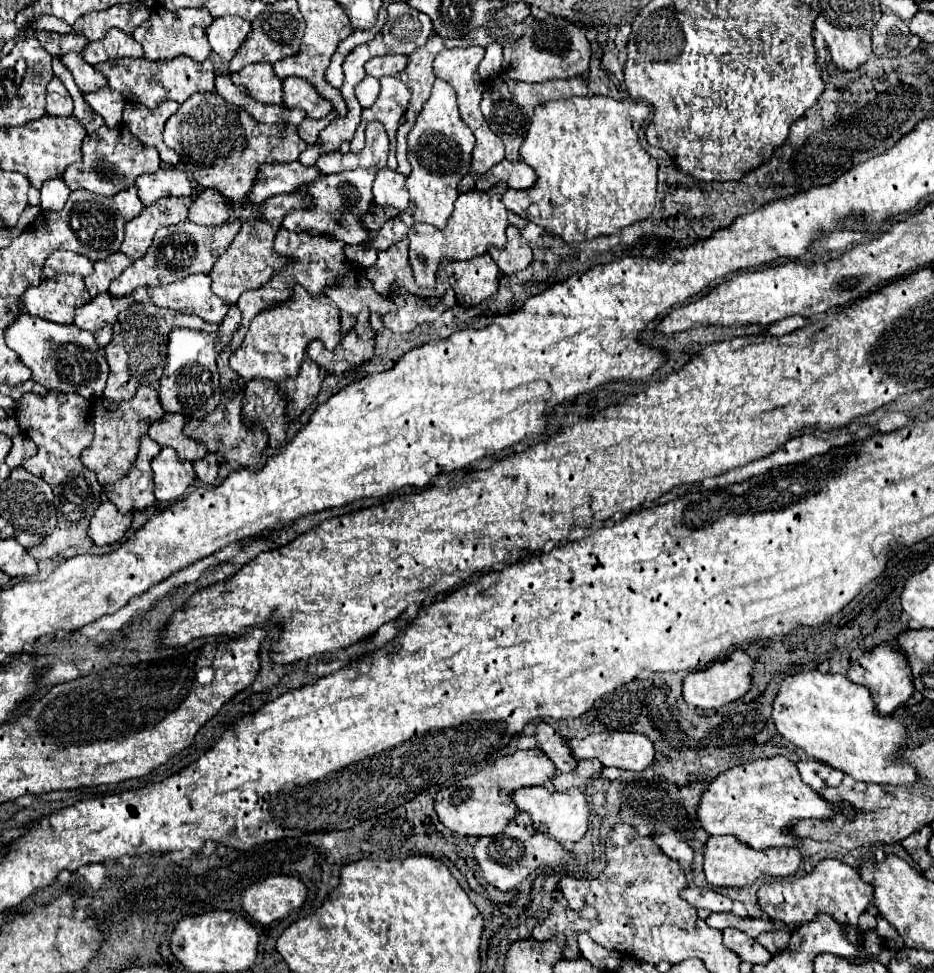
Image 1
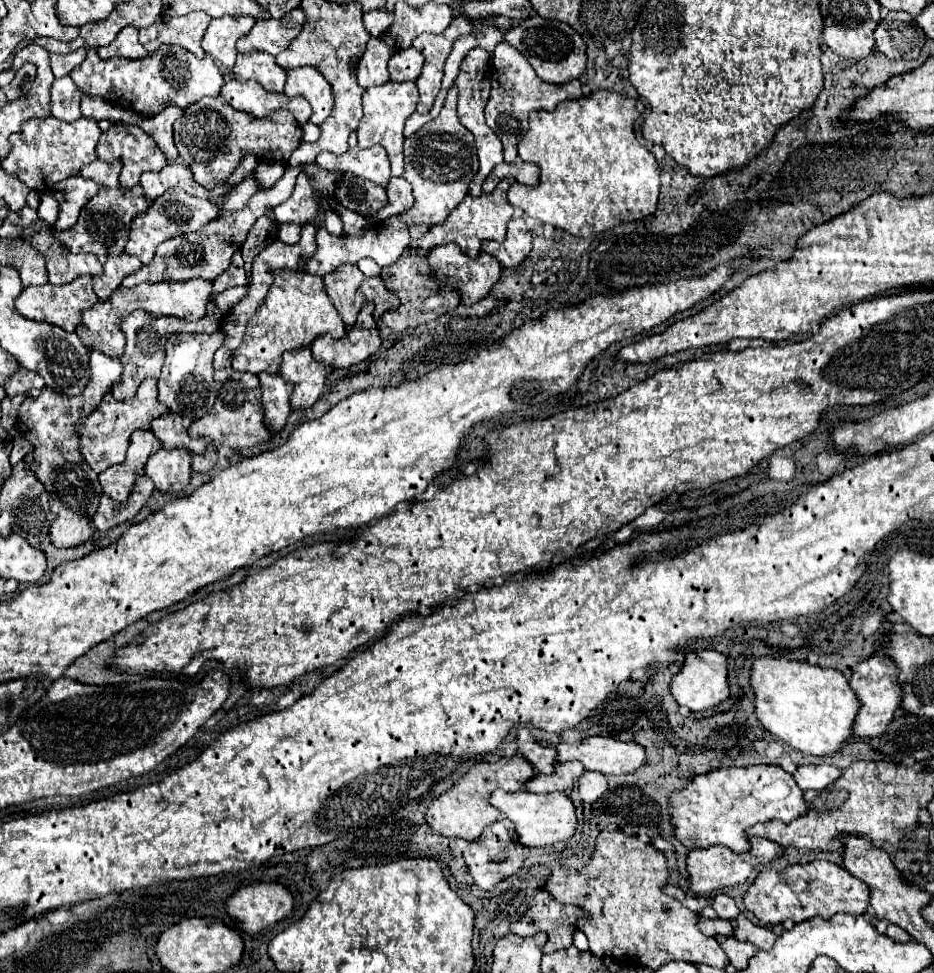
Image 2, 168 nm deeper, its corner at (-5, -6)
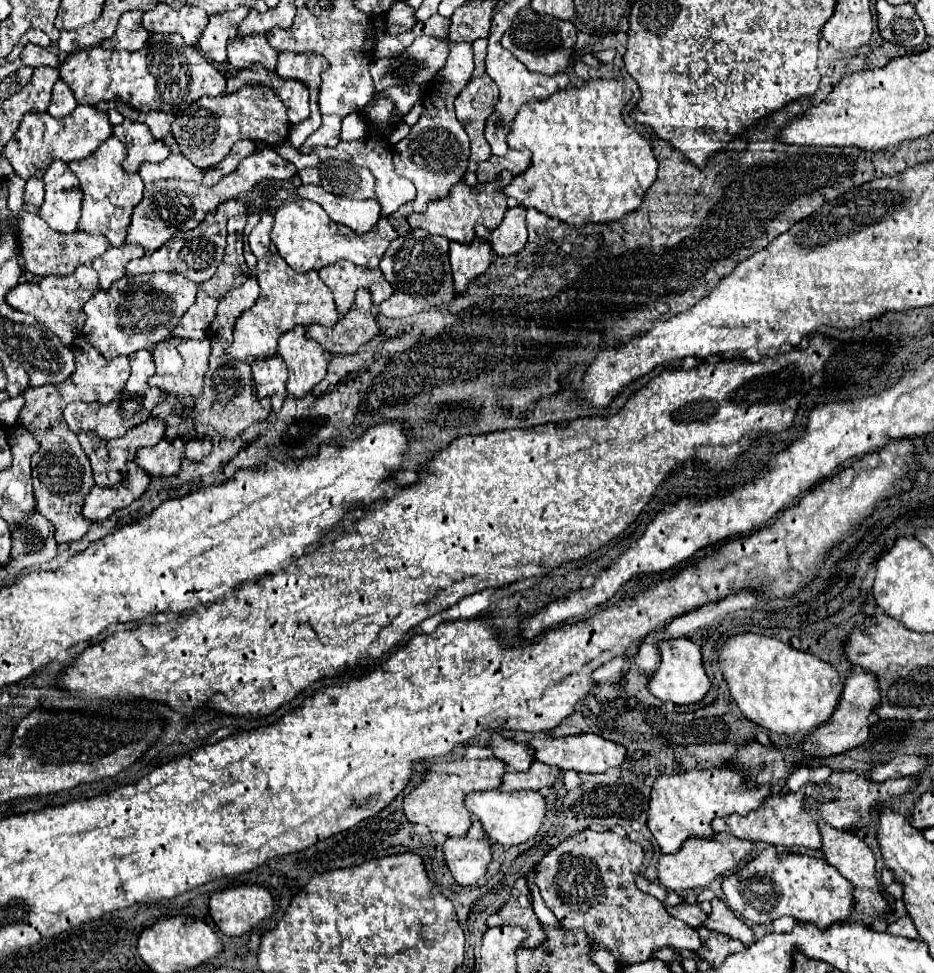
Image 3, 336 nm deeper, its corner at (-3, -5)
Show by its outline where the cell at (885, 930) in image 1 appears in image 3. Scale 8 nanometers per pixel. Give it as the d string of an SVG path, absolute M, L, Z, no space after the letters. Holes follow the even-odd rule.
M903 916L895 924L887 926L887 934L905 936L905 938L917 938L917 930L915 930L915 926L913 926L913 922L911 922L909 916Z

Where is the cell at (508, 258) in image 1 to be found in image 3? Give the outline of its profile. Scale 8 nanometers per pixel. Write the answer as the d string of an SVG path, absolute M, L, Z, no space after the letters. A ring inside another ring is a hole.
M515 206L505 212L503 222L495 230L487 230L485 226L477 226L477 234L485 238L497 256L517 254L527 242L527 226L525 226L525 208Z

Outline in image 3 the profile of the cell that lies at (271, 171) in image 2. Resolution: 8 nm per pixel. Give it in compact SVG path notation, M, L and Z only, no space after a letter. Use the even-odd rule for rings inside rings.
M261 212L261 222L249 234L251 252L257 258L257 280L261 286L261 296L257 304L243 312L233 326L233 344L227 348L227 354L251 364L257 358L267 358L277 352L277 340L283 332L291 330L291 326L303 324L305 328L311 324L333 326L339 320L335 310L333 294L323 284L317 272L297 274L287 266L287 262L279 256L273 242L269 240L269 232L273 228L273 214Z

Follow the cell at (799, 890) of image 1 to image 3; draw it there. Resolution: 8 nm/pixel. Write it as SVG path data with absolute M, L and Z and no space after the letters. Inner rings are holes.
M775 848L761 850L735 874L725 876L721 886L727 906L755 924L771 924L779 916L791 916L799 922L815 922L815 926L825 930L831 922L845 920L853 910L851 882L823 858L777 852Z

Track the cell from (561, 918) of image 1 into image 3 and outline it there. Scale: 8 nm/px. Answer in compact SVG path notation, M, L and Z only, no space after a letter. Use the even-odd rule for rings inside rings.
M517 878L515 884L511 886L511 896L509 900L499 908L499 912L491 914L487 918L487 926L497 926L497 924L517 924L527 932L527 942L523 946L535 948L543 942L543 932L539 926L537 916L531 910L531 894L527 888L525 878Z

